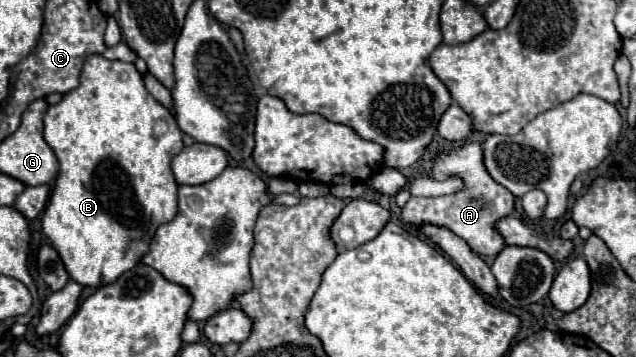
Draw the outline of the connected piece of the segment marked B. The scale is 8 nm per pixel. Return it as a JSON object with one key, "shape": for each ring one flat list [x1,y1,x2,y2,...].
{"shape":[[91,55,81,71,81,83,77,89,69,91,63,95,63,99,57,105,49,105,47,113,45,113,45,141,47,145,55,151,57,159,59,159,59,175,53,187,53,193,49,197,49,203,45,207,43,213,43,231,45,235,51,239,53,247,59,251,59,255,63,257,65,269,69,273,69,277,81,285,89,285,89,287,101,287,101,285,109,285,113,283,121,273,129,271,133,267,133,257,127,257,129,253,129,241,133,239,143,239,145,243,151,241,151,237,155,235,157,227,171,221,177,215,177,183,175,177,171,173,171,159,183,149,183,141,181,141,181,129,177,127,177,121,171,117,171,113,157,101,153,99,143,83,143,77,139,75,139,71,135,69,133,63,123,63,123,61,109,61,103,55]]}

